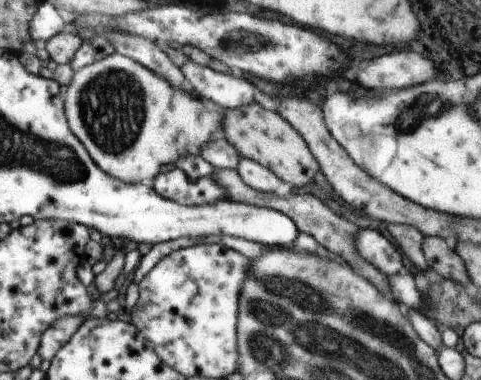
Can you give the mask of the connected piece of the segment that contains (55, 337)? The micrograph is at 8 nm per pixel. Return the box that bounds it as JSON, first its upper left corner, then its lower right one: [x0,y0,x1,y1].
[39,315,85,361]

